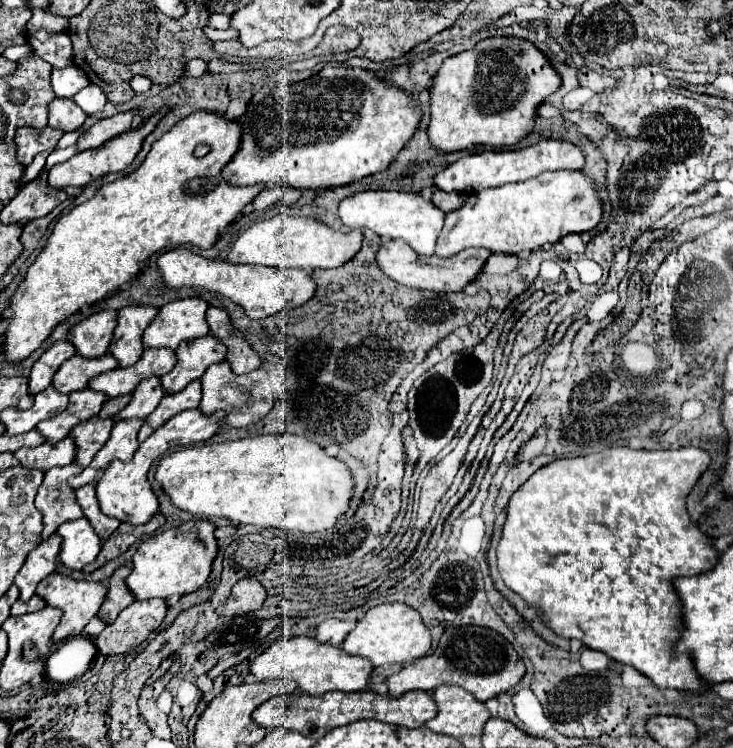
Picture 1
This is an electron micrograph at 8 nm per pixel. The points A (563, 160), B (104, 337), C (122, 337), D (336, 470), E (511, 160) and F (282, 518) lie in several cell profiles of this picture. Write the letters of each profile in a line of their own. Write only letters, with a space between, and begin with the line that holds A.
A E
B
C
D F

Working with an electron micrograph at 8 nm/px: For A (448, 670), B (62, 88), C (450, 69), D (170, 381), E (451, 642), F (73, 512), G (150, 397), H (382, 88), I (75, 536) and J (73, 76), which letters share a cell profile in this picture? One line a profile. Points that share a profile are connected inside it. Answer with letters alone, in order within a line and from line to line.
A E
B J
C
D
F
G
H
I

